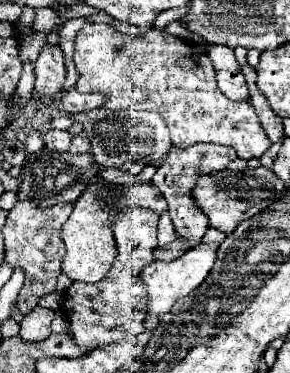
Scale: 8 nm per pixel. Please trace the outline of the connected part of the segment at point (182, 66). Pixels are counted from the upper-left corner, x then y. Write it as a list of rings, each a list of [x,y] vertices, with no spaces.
[[[86,23],[74,41],[74,63],[78,69],[76,89],[80,93],[98,91],[108,95],[108,101],[104,103],[106,109],[146,109],[160,113],[170,127],[174,147],[186,149],[194,143],[230,145],[236,149],[240,159],[248,161],[252,157],[262,157],[272,145],[260,125],[254,107],[242,105],[242,101],[230,101],[222,95],[222,91],[218,91],[214,67],[208,55],[200,47],[184,43],[158,29],[152,29],[140,37],[130,37],[110,25]]]

